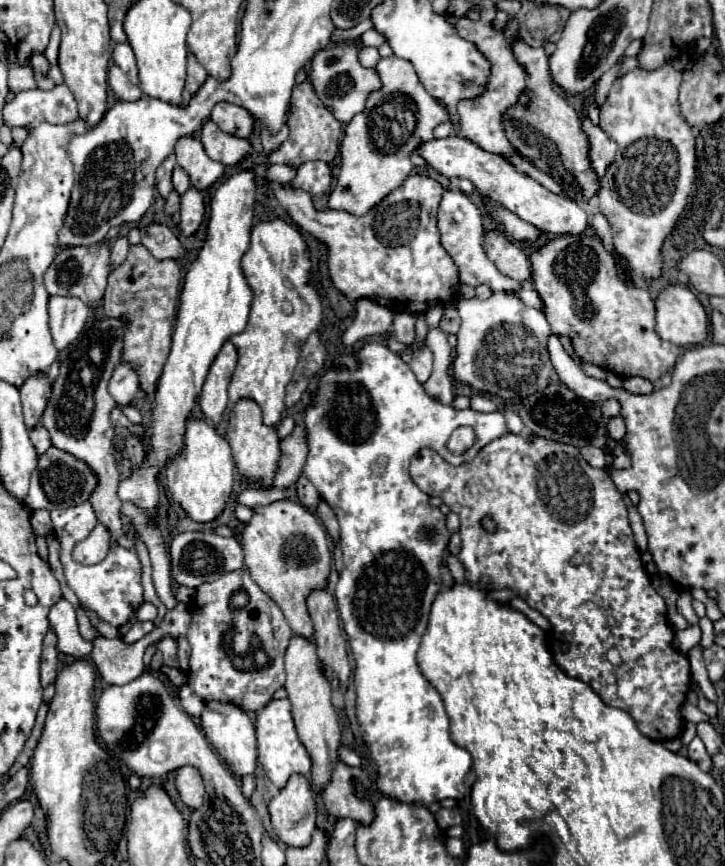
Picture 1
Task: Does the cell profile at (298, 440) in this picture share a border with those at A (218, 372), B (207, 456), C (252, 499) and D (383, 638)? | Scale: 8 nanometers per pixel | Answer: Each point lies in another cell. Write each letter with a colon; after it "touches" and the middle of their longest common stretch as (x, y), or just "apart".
A: apart
B: apart
C: touches (280, 487)
D: touches (308, 446)

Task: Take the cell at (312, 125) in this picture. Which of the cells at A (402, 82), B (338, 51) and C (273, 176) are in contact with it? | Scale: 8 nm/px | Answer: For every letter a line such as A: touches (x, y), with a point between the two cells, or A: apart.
A: touches (341, 139)
B: touches (323, 103)
C: touches (283, 164)

